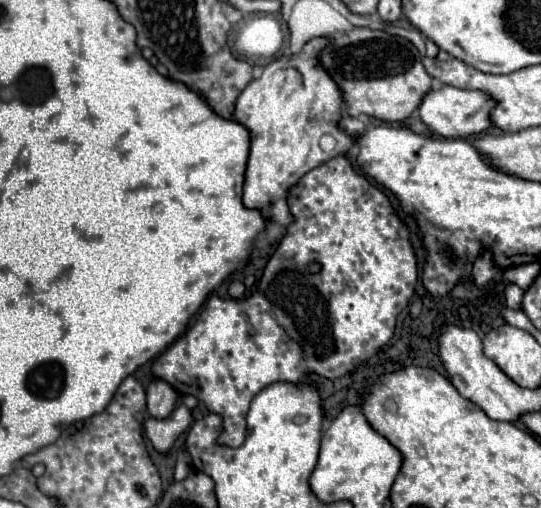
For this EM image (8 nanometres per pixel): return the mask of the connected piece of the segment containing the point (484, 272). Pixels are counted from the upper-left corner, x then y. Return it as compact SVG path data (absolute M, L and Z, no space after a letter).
M488 252L482 254L482 256L474 262L474 272L472 272L472 276L474 276L474 284L480 286L480 288L486 286L486 284L494 278L496 272L498 272L498 268L494 266L490 254L488 254Z

